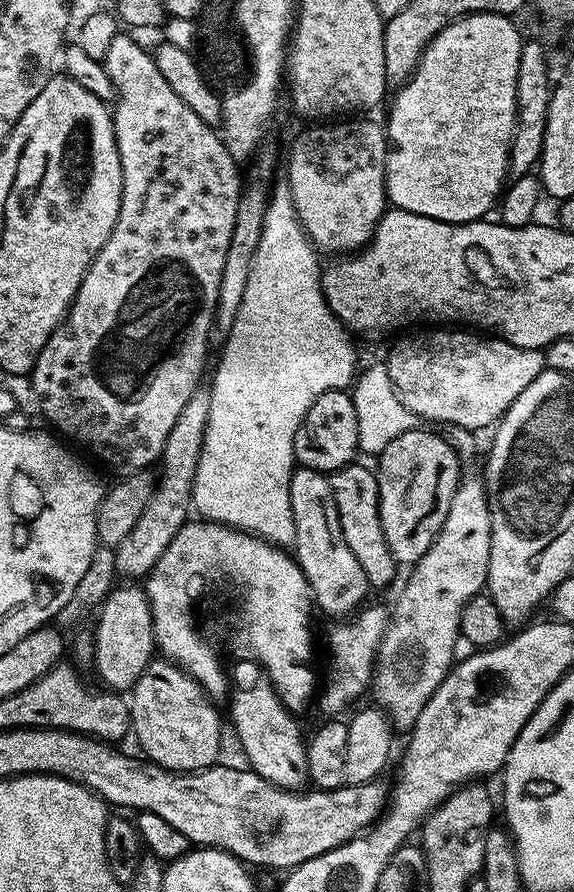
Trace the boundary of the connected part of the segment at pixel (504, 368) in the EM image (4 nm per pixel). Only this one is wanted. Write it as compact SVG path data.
M452 326L433 328L436 328L433 332L420 332L417 336L401 335L401 340L389 350L386 357L390 382L398 398L421 421L434 420L438 424L469 430L491 429L514 402L514 398L518 398L518 394L522 394L522 390L526 390L534 378L546 371L544 353L539 348L519 348L509 340L477 334L472 330L457 330Z

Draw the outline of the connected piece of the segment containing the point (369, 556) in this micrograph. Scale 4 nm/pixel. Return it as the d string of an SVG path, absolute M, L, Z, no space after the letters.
M360 463L347 464L345 468L331 473L334 502L338 506L338 522L342 522L342 534L346 537L346 546L350 546L354 558L358 558L358 566L362 566L362 574L366 574L368 583L373 589L384 588L395 578L398 565L390 554L386 534L382 532L380 495L375 471Z

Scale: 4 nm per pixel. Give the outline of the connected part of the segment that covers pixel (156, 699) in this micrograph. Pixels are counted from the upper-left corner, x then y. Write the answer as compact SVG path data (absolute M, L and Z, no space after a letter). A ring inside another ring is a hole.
M153 659L130 693L132 732L140 743L139 751L171 772L213 767L220 756L220 716L212 704L213 697L188 672L170 660Z

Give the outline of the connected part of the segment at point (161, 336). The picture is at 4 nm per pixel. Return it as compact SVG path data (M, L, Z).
M118 34L110 45L110 50L106 50L106 58L102 63L114 82L117 94L112 121L118 154L122 158L122 206L118 210L118 222L114 222L114 230L110 238L106 238L106 246L98 250L86 278L82 278L72 307L38 354L30 379L40 403L40 416L48 419L53 424L51 427L61 437L69 436L64 438L73 445L81 444L86 451L93 452L102 463L109 464L114 471L120 472L116 474L131 474L151 469L159 461L166 446L166 438L170 430L174 430L174 422L178 422L178 414L182 414L186 402L190 402L190 398L201 387L200 379L208 364L208 339L214 336L222 268L226 266L226 250L230 250L230 234L234 234L234 218L238 214L242 172L236 169L239 168L238 161L228 153L228 147L218 135L217 129L202 122L202 118L198 118L198 114L194 114L194 110L190 110L190 106L186 106L186 102L182 102L182 98L174 94L174 90L170 90L166 78L162 78L158 71L153 53L149 49L147 52L134 37Z

